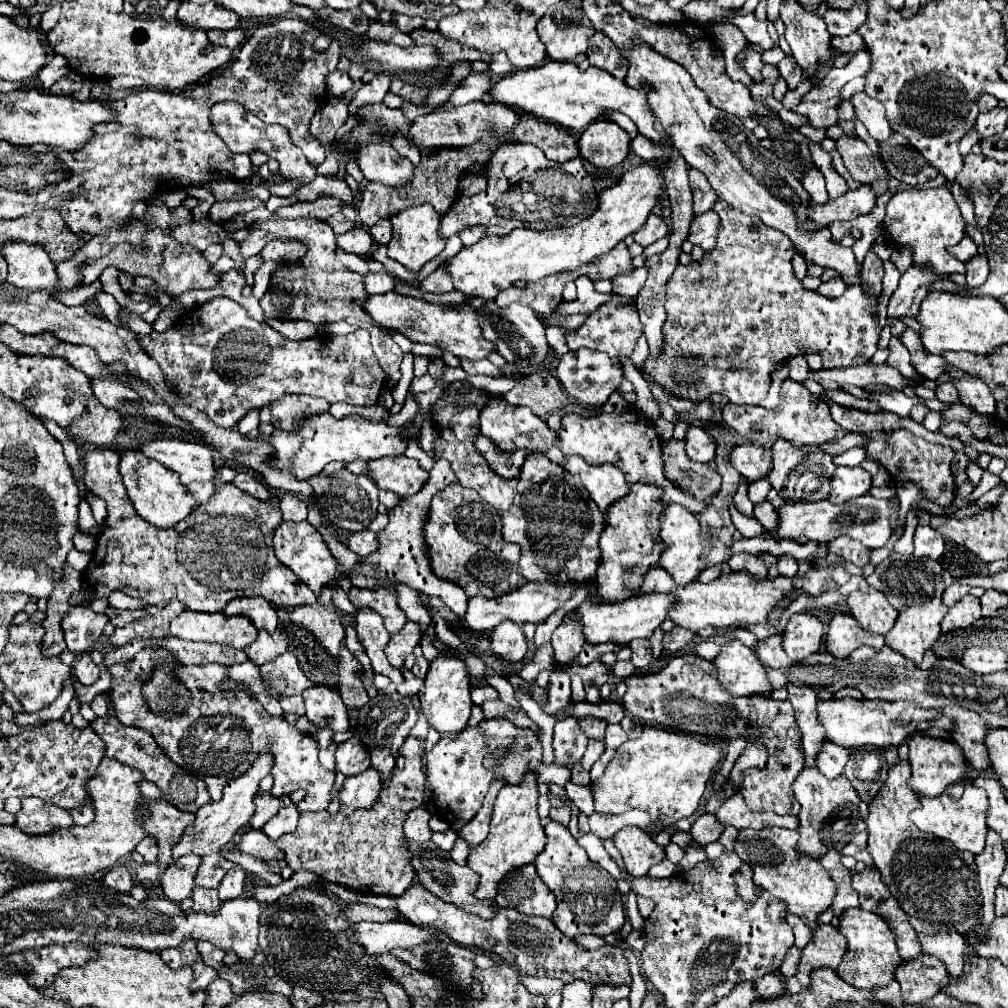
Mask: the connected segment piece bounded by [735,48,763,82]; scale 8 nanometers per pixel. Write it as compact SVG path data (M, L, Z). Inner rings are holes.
M749 48L749 50L741 50L741 52L735 56L735 60L743 64L745 72L747 72L755 82L761 80L761 68L763 68L763 64L761 64L761 54L759 54L759 52L755 52L755 50L751 50L751 48Z

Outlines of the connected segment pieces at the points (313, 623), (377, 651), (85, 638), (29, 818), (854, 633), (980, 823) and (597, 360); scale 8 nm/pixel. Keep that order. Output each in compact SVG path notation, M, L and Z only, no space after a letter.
M325 588L319 594L319 602L323 604L323 608L311 608L311 606L295 608L289 616L289 622L313 634L315 642L323 650L327 650L333 662L339 662L339 650L345 638L345 630L339 622L339 612L331 602L331 588Z
M367 608L367 610L359 610L355 620L357 620L357 638L365 646L367 656L371 658L373 670L379 674L385 674L387 678L391 678L391 682L401 684L403 674L397 668L393 668L383 654L389 642L389 632L383 626L383 618L375 610Z
M71 606L69 614L63 618L63 632L67 648L75 654L89 652L93 644L101 638L109 618L105 614L95 614L85 606Z
M23 798L23 808L17 814L17 826L27 834L49 834L57 828L67 828L73 818L59 806L49 806L41 798Z
M851 614L833 616L833 620L829 622L829 632L825 640L829 654L833 654L835 658L847 658L853 650L865 644L873 646L875 650L881 650L885 646L885 638L863 630Z
M969 780L965 782L965 792L959 800L951 800L947 794L935 798L921 798L921 808L911 812L911 822L921 830L929 832L941 840L949 840L955 848L979 854L985 848L987 834L987 794L981 788L975 788Z
M581 348L581 350L575 350L575 352L567 352L559 360L555 376L561 382L561 386L565 388L565 392L571 398L575 398L577 402L581 402L585 406L601 406L601 404L607 402L607 398L615 392L615 388L623 380L623 370L621 370L619 362L609 358L607 354Z

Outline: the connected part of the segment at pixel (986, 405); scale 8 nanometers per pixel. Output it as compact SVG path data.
M947 364L947 372L959 380L959 382L955 382L955 388L959 390L961 402L965 406L971 406L979 414L995 414L995 406L997 406L995 398L993 398L989 386L983 380L965 378L961 374L961 370L957 370L957 368L953 368L949 364Z

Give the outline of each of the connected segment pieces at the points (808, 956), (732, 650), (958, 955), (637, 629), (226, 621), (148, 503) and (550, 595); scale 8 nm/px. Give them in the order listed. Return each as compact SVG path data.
M819 924L817 930L813 932L813 940L809 942L807 948L803 948L803 956L797 972L801 984L805 988L809 986L811 970L837 968L841 964L841 958L845 956L845 950L847 950L847 942L837 928L831 924Z
M739 640L723 644L715 666L719 670L719 682L731 696L769 694L773 690L757 654Z
M911 918L911 926L919 936L923 954L937 956L941 962L945 962L951 978L959 978L961 974L965 974L969 950L965 938L953 926L929 924L917 918Z
M641 594L609 606L595 606L589 600L585 600L579 606L579 616L583 618L585 642L601 644L611 640L621 646L629 644L633 638L651 638L651 634L661 626L661 622L667 620L667 612L669 606L673 606L673 602L677 602L675 594Z
M185 610L171 622L171 636L191 642L215 642L245 648L257 638L257 628L243 616L227 618L223 612L205 614Z
M125 450L121 452L121 464L119 464L121 476L123 476L123 486L127 488L127 494L139 512L143 520L157 528L173 528L177 522L181 522L185 516L191 514L195 508L197 500L193 494L179 482L177 474L161 466L159 462L143 456L137 450Z
M547 580L547 582L527 582L527 584L519 586L517 590L511 590L509 594L503 594L497 598L473 596L467 600L467 612L465 612L463 620L465 620L465 626L473 632L489 632L503 620L511 620L517 624L525 624L525 622L541 624L547 616L551 616L557 608L561 608L565 604L565 600L571 598L575 588L579 588L579 586L581 584L567 584L561 588L557 582Z

